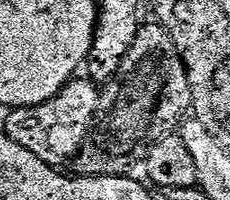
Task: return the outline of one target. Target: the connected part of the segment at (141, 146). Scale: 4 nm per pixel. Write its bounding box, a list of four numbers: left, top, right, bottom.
[73,20,191,178]

